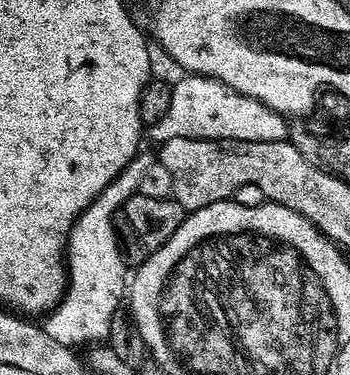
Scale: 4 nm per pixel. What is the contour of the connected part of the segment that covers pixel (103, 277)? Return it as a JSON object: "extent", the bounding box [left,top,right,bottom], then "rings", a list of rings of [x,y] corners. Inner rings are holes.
{"extent":[43,152,156,347],"rings":[[[138,152],[73,224],[67,244],[66,293],[58,306],[43,319],[45,330],[57,341],[75,347],[77,343],[104,342],[108,338],[124,293],[126,296],[129,279],[115,229],[115,213],[118,214],[126,201],[138,194],[144,174],[156,161],[154,154]]]}

